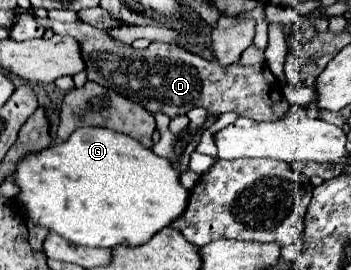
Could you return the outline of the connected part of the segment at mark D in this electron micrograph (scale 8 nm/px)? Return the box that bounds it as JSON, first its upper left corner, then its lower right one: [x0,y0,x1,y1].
[57,22,289,122]

